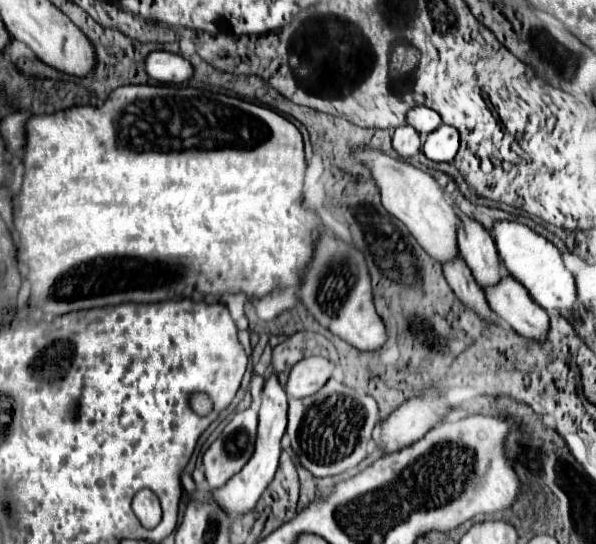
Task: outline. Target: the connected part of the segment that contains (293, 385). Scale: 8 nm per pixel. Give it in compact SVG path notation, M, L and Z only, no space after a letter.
M311 356L297 362L287 380L287 394L293 398L305 398L315 394L331 378L335 364L323 356Z

